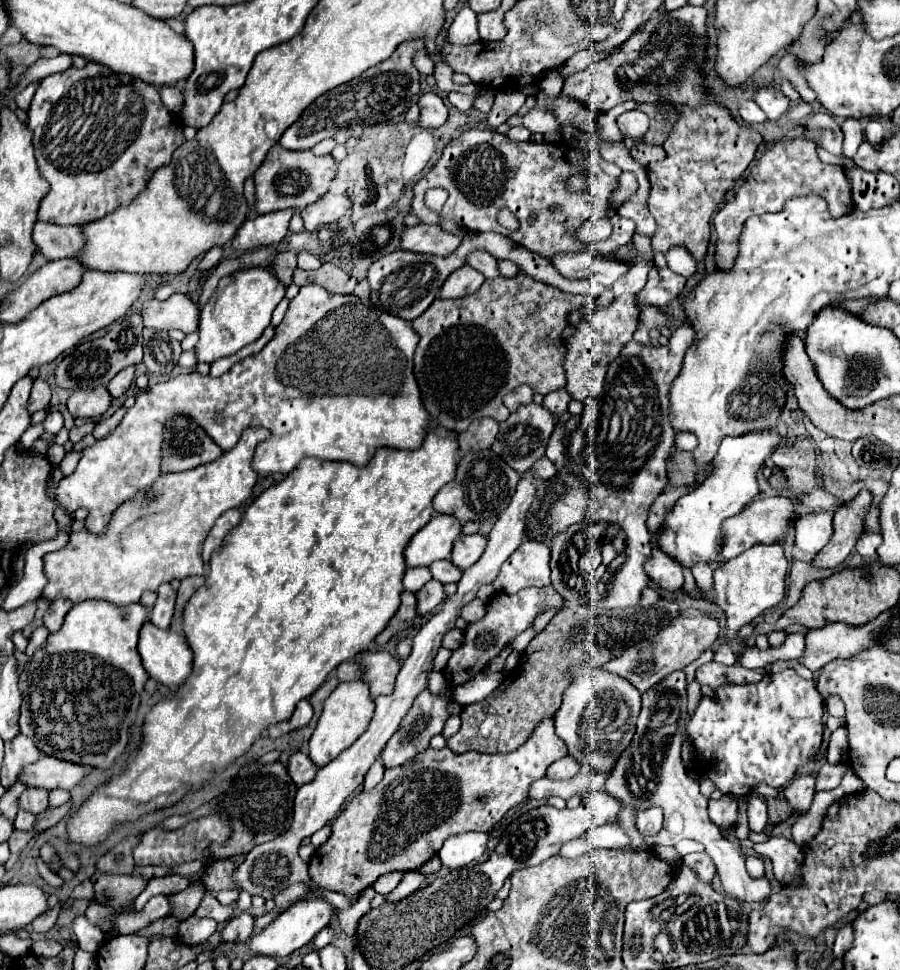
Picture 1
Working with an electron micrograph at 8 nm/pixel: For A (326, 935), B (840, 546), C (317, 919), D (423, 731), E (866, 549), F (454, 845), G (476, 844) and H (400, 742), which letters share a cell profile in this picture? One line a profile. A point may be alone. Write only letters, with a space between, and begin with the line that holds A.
A
B
C
D H
E
F G

